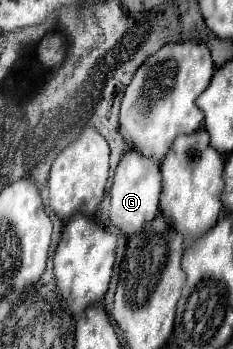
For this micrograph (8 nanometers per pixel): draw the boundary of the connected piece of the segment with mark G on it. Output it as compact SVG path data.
M134 149L126 151L120 159L114 173L114 185L110 189L110 221L126 237L140 233L156 217L160 201L160 181L160 163L156 159L146 159Z

